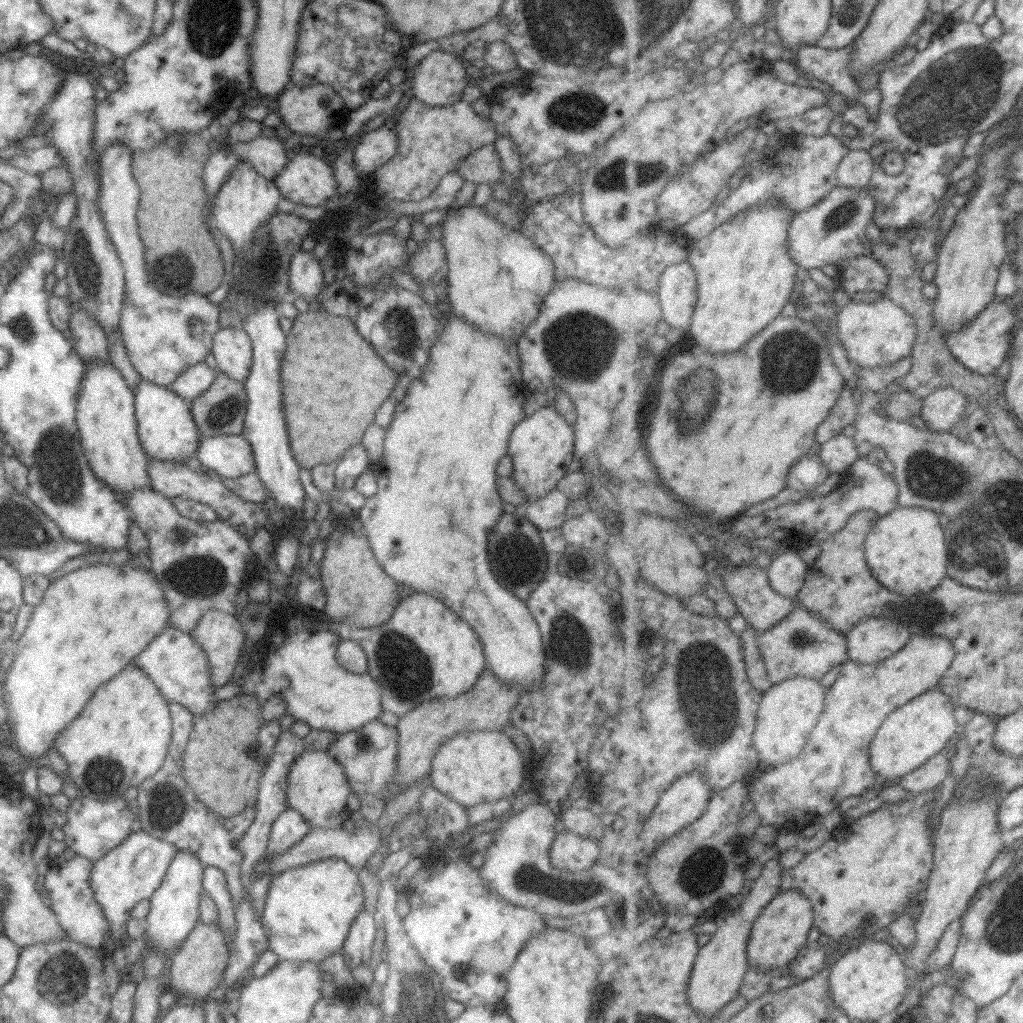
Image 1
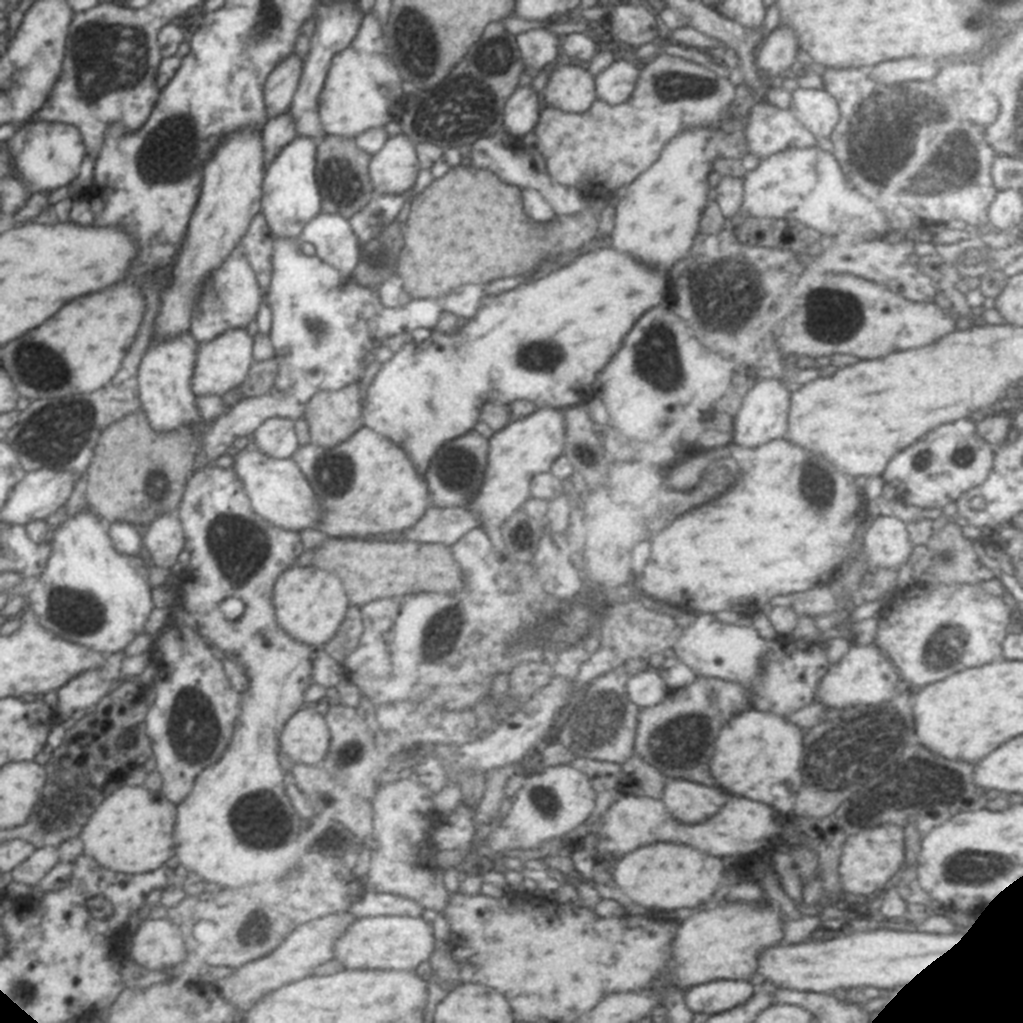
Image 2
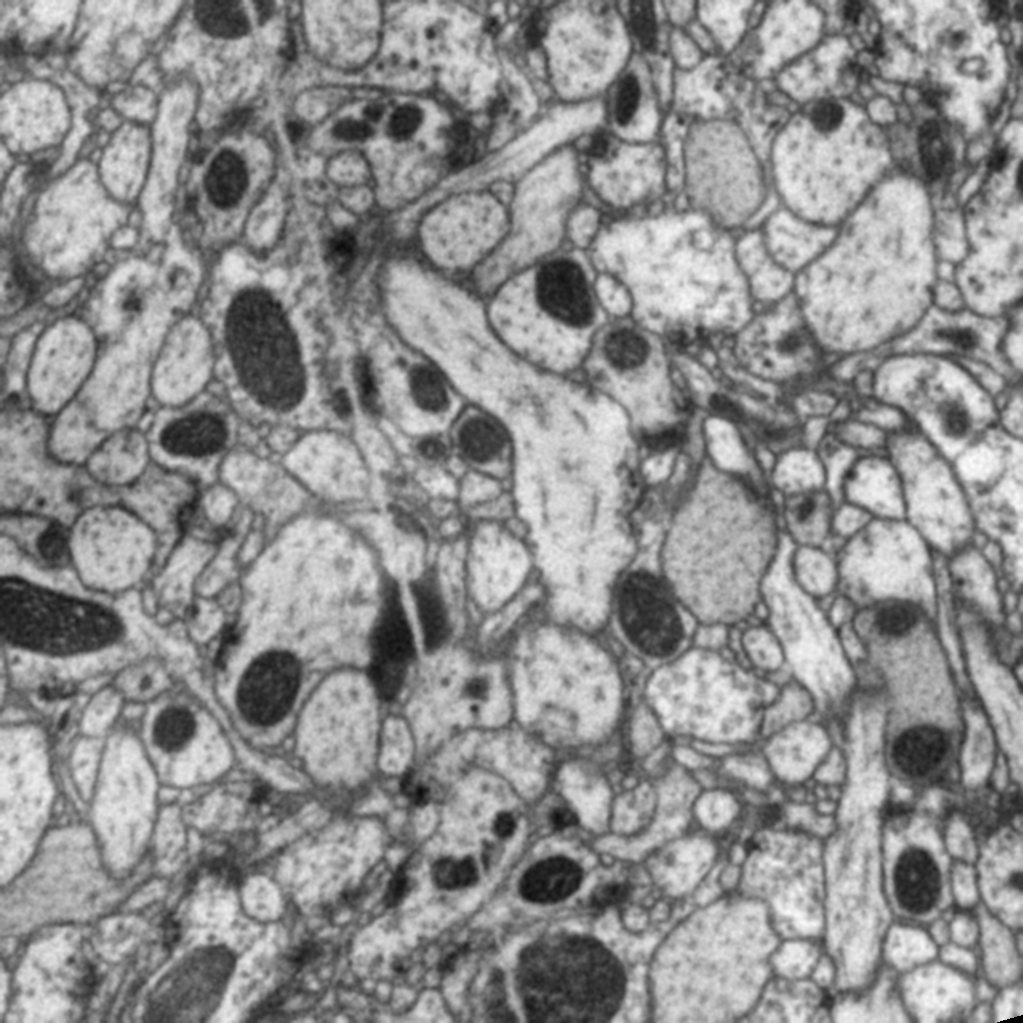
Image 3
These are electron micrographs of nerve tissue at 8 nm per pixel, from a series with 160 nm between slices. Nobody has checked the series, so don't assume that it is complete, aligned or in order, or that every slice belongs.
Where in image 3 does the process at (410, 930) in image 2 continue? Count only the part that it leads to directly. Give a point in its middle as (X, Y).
(122, 168)

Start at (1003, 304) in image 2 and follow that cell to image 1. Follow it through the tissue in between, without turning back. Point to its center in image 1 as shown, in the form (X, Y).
(804, 16)

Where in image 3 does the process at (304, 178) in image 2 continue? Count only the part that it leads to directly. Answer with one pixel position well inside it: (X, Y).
(874, 483)

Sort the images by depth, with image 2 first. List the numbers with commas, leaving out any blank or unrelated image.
2, 1, 3

